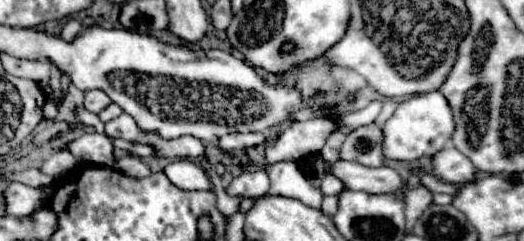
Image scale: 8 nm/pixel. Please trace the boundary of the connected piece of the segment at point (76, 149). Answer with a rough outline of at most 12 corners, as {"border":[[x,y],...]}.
{"border":[[83,134],[65,146],[77,166],[113,168],[113,142]]}

